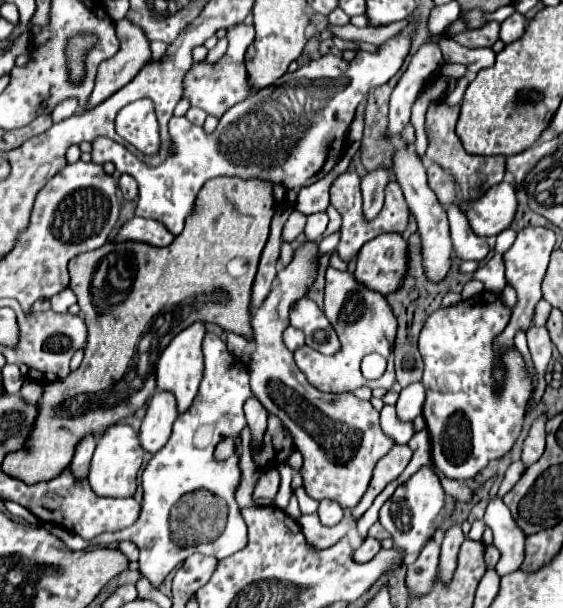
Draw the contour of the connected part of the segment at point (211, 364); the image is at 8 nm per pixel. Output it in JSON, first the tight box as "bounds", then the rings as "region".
{"bounds":[43,333,251,589],"region":[[[215,333],[205,335],[203,355],[205,375],[197,397],[191,407],[177,417],[171,439],[153,455],[143,471],[141,485],[145,495],[137,523],[117,533],[103,533],[93,541],[85,541],[59,525],[43,523],[51,535],[61,539],[73,551],[87,549],[89,545],[105,547],[111,545],[113,539],[133,541],[141,551],[139,569],[151,581],[153,589],[157,589],[191,553],[201,551],[205,555],[225,559],[243,549],[247,541],[245,521],[241,521],[239,505],[235,503],[235,489],[239,483],[239,449],[223,463],[215,461],[213,451],[221,439],[239,435],[245,427],[243,403],[251,395],[249,373],[241,361],[237,363],[237,357],[229,353],[227,345]]]}

